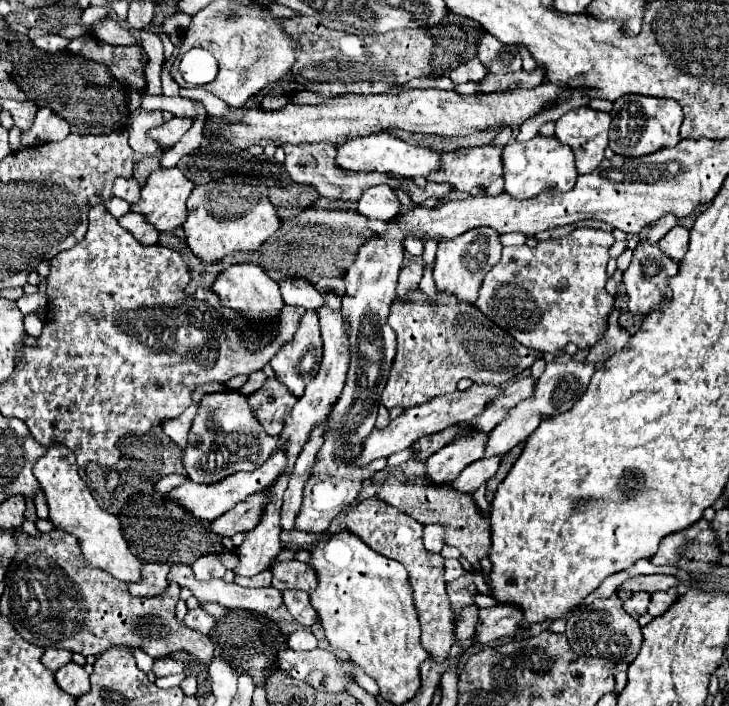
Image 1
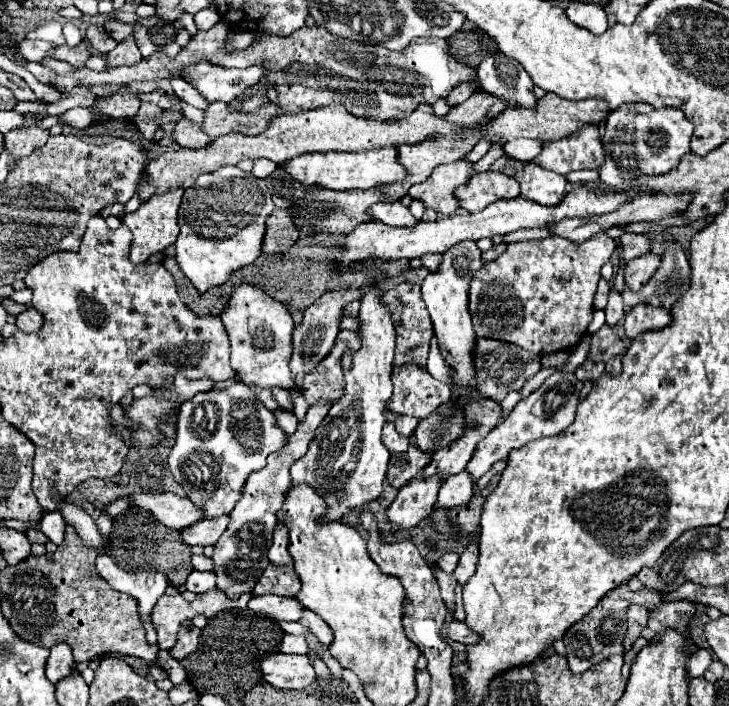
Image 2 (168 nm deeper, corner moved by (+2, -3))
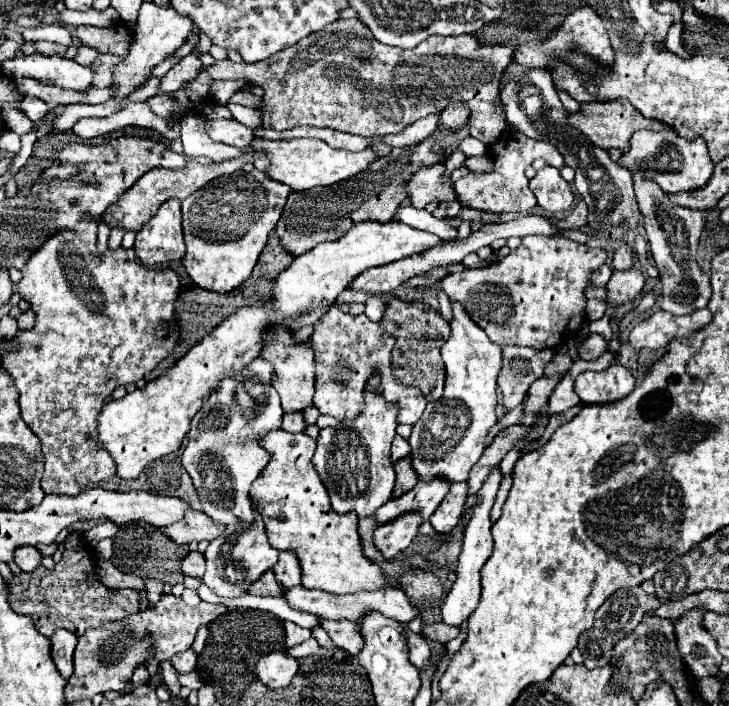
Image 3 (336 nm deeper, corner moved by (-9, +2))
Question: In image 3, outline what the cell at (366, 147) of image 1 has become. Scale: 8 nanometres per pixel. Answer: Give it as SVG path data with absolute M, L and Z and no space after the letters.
M256 138L250 144L250 148L264 150L270 160L270 168L266 174L282 184L288 184L292 190L310 190L314 186L330 186L348 180L368 170L370 164L378 160L378 154L372 148L360 152L348 152L348 150L332 148L324 140L316 140L316 138L294 138L294 140L276 140L276 142Z

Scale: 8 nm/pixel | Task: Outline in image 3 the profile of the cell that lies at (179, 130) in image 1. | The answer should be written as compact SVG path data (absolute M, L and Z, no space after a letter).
M220 118L214 124L210 124L208 126L208 136L214 142L230 144L230 146L236 146L240 150L248 150L250 142L254 140L254 134L248 126L240 124L238 120L226 120L226 118Z

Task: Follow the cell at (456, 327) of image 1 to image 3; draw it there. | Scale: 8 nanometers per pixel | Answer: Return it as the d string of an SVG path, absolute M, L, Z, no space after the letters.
M504 346L502 368L498 374L498 388L504 396L506 410L516 408L530 384L544 374L544 368L552 362L554 350L536 350L530 346Z

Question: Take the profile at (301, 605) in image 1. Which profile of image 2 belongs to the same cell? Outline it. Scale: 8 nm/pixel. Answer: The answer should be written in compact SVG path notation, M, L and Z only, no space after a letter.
M305 611L305 615L303 615L303 619L299 621L303 627L307 627L321 643L325 643L325 645L331 645L331 641L333 641L333 631L331 631L331 627L317 615L317 613L311 613L311 611Z

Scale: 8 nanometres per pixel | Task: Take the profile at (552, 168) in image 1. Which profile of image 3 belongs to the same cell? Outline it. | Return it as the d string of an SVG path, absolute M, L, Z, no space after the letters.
M544 166L530 180L530 190L538 198L538 204L548 212L566 212L574 204L574 194L570 184L560 176L558 168Z

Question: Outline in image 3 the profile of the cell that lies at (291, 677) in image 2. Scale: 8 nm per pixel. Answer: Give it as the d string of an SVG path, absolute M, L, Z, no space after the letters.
M270 652L256 664L256 676L270 688L284 688L300 672L300 660L286 652Z

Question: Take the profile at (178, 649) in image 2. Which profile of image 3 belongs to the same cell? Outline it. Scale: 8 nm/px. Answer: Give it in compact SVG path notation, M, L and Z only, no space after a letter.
M188 648L184 652L178 652L174 658L172 658L172 666L176 666L178 672L192 672L194 666L196 666L196 652L194 648Z

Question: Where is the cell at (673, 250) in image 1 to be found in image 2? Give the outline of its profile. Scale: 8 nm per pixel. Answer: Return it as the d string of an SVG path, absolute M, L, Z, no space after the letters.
M647 253L645 257L633 259L625 265L623 273L625 273L625 285L629 289L641 289L653 275L653 271L659 267L659 255Z

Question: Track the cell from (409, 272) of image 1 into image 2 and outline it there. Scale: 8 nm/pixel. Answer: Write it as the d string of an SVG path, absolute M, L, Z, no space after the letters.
M397 285L385 293L385 305L389 305L389 311L393 313L393 325L397 329L397 349L393 365L405 365L409 361L417 361L417 365L427 365L427 353L431 347L433 337L433 325L431 317L425 309L425 303L421 299L421 289L417 285Z

